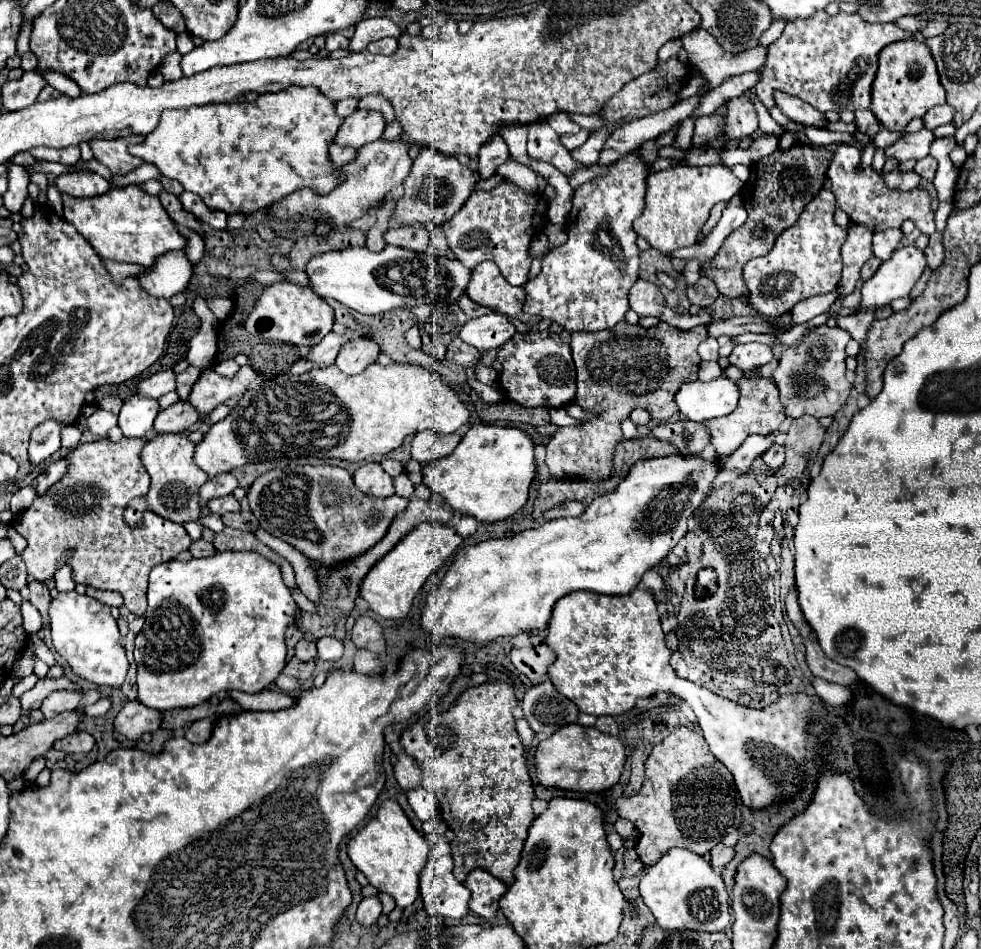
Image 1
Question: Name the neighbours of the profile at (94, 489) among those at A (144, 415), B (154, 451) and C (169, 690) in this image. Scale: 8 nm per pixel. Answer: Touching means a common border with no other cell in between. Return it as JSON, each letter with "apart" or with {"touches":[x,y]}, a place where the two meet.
{"A":{"touches":[135,437]},"B":{"touches":[144,496]},"C":{"touches":[148,581]}}

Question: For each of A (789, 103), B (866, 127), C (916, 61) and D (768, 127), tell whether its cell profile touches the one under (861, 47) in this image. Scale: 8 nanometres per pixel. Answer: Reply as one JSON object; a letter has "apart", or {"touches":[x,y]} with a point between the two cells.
{"A":{"touches":[796,97]},"B":{"touches":[861,109]},"C":{"touches":[877,64]},"D":{"touches":[759,100]}}

